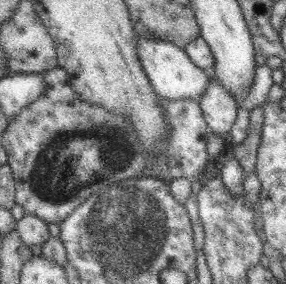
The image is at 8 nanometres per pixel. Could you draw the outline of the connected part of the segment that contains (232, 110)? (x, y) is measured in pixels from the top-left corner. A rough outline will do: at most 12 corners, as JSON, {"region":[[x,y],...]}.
{"region":[[205,69],[209,81],[197,98],[211,133],[224,136],[238,100]]}

